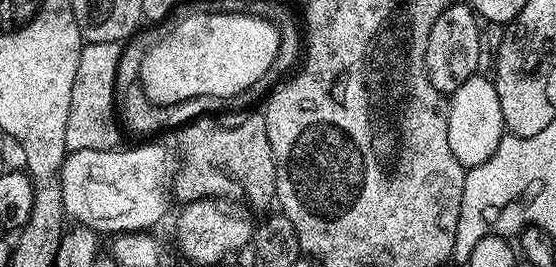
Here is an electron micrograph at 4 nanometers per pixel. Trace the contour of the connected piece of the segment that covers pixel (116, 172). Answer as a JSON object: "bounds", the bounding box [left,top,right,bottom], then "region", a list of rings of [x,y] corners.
{"bounds":[59,140,177,235],"region":[[[159,140],[128,150],[73,150],[59,169],[63,213],[78,225],[88,226],[96,235],[147,232],[167,214],[167,201],[173,198],[177,154]]]}

